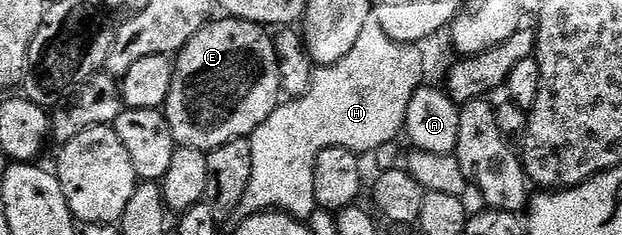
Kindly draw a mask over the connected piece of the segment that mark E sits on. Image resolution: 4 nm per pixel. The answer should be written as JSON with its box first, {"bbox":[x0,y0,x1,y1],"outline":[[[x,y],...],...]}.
{"bbox":[162,17,282,151],"outline":[[[237,17],[219,19],[198,31],[174,61],[174,83],[162,112],[168,116],[177,146],[185,149],[211,151],[231,141],[243,141],[270,119],[282,101],[273,34],[263,25]]]}

